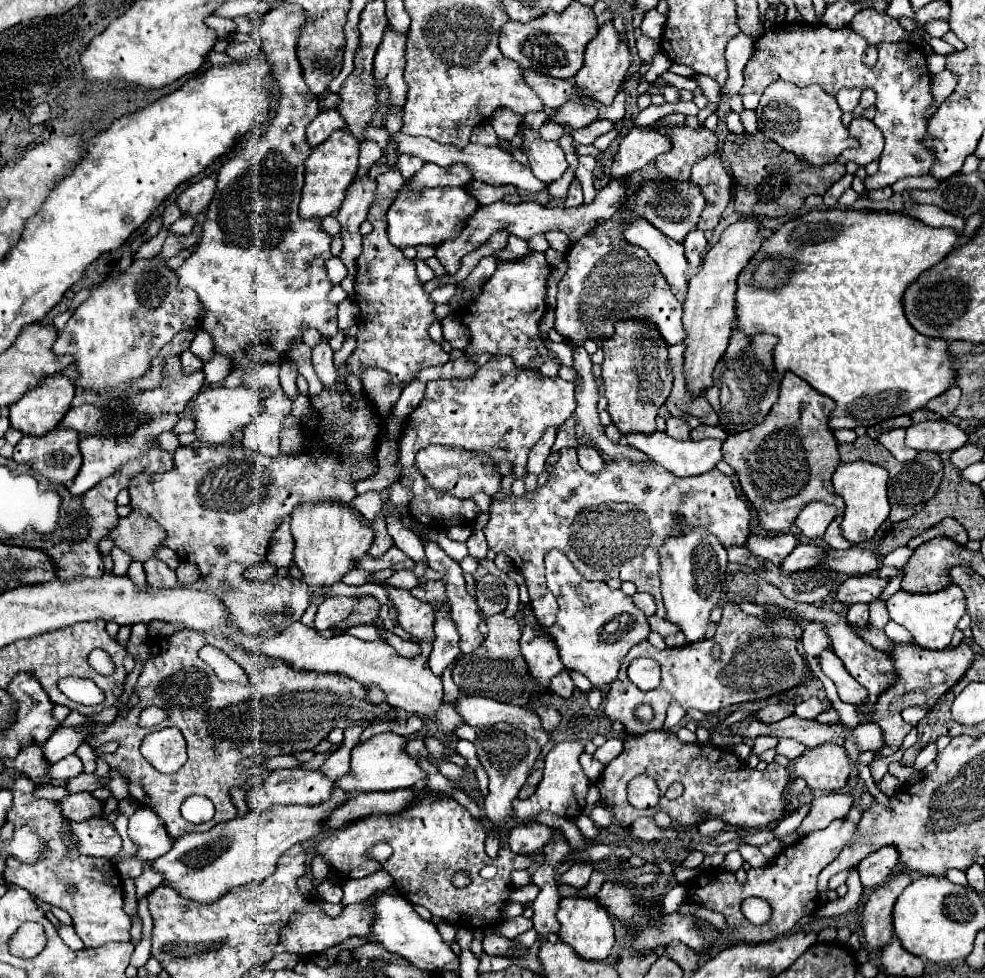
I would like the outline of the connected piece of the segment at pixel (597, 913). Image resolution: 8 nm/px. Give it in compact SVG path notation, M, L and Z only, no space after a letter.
M562 899L558 909L558 921L560 931L558 937L566 945L574 949L574 953L586 961L604 961L610 955L610 949L614 947L614 925L606 909L592 901L592 899Z

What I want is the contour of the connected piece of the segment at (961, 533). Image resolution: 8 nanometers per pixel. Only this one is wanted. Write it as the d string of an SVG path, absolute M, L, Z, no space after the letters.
M944 519L942 523L938 523L938 525L934 525L934 527L930 527L926 533L922 533L922 535L918 535L918 537L914 537L914 539L910 539L910 549L916 549L916 547L920 547L922 543L926 543L926 541L930 541L932 537L938 537L938 535L946 535L946 537L952 537L956 543L966 543L968 541L968 533L966 533L966 529L956 521L956 519Z

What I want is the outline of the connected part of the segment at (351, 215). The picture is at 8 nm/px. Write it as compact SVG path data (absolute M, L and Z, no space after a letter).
M370 169L352 181L352 185L346 189L342 207L336 215L342 225L342 243L344 243L340 261L346 265L350 277L356 275L356 259L362 253L360 225L362 221L366 221L366 215L368 215L370 203L374 201L374 191L376 191L376 181L368 173Z

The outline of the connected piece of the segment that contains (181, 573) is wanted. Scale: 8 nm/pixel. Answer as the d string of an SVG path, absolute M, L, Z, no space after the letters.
M182 561L176 569L176 575L178 575L178 583L180 585L190 585L194 581L200 579L200 573L198 573L198 567L194 563L188 563L188 561Z

